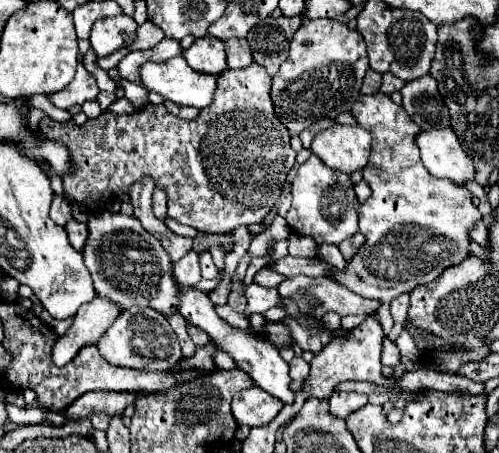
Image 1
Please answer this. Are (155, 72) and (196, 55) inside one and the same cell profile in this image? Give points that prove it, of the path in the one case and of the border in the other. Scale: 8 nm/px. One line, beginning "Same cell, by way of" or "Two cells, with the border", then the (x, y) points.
Two cells, with the border (183, 54), (184, 59), (187, 61), (187, 64), (192, 69), (200, 71), (200, 73), (211, 73), (212, 75), (219, 76)

